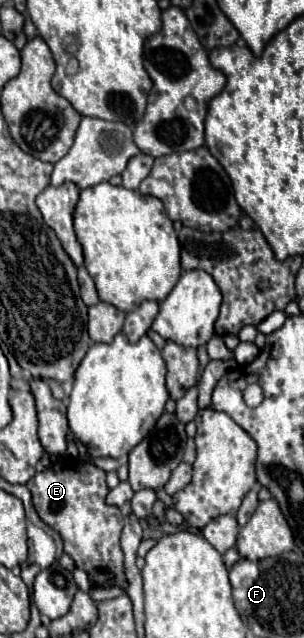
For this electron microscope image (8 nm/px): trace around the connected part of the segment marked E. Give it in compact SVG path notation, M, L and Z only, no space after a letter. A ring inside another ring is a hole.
M61 458L55 464L51 464L51 468L35 474L33 480L29 480L27 488L31 490L33 506L35 506L37 514L41 512L39 518L45 524L49 524L53 530L59 532L59 536L63 540L63 550L75 560L77 568L81 568L89 574L91 584L99 586L99 588L119 586L119 588L127 590L129 582L127 582L125 566L123 566L123 550L119 546L119 538L121 538L121 530L123 530L123 514L117 506L109 506L105 501L107 492L109 492L106 484L106 473L95 468L89 462Z

